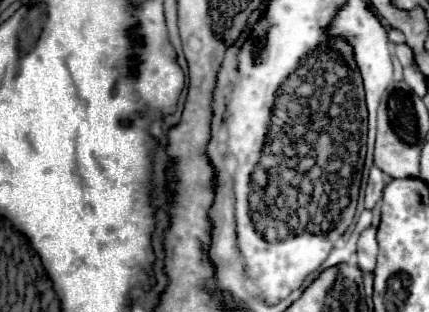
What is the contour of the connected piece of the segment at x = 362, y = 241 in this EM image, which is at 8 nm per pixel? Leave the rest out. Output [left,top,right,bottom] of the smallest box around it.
[357,228,377,276]

